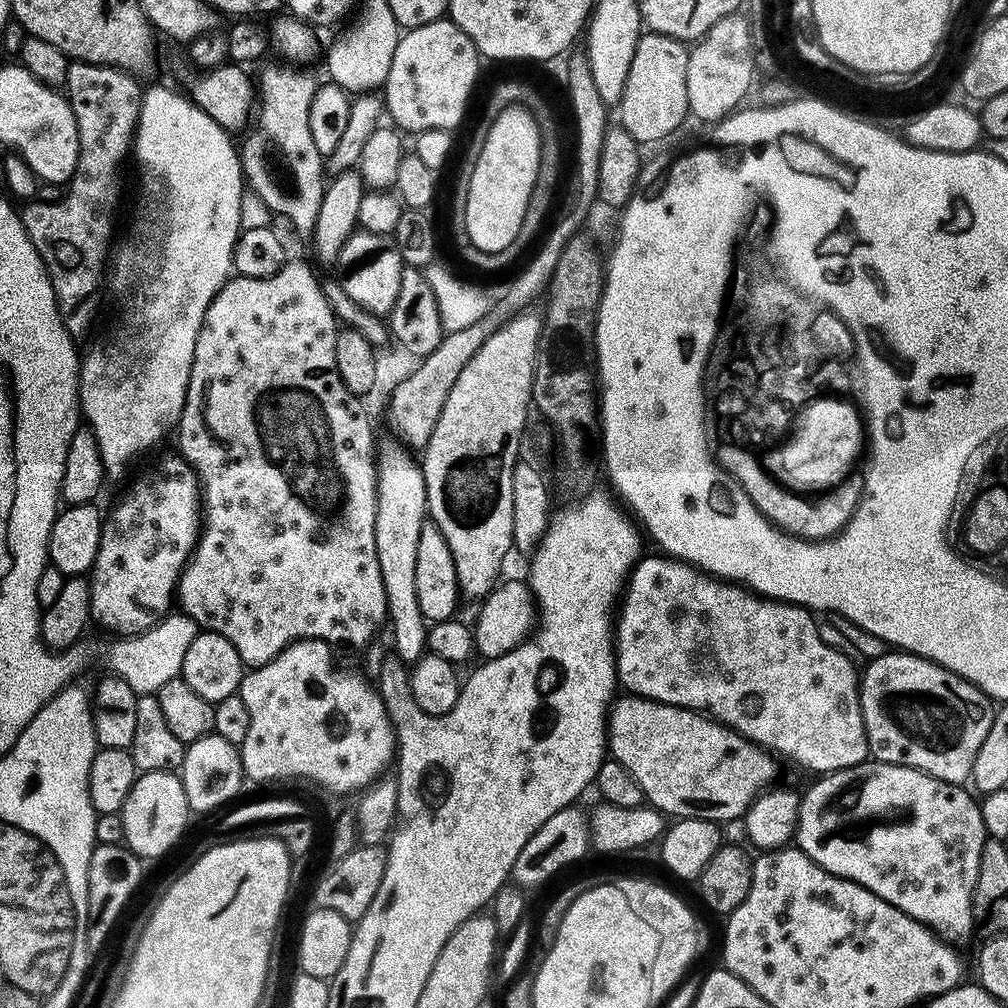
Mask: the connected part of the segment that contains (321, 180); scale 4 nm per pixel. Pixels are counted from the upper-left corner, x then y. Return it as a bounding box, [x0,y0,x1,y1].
[238,64,326,238]

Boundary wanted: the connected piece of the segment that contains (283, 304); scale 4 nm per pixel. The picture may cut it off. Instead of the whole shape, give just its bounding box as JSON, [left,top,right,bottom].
[174,259,388,669]

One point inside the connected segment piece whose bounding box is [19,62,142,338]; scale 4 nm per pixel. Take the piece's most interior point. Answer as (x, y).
(73, 235)

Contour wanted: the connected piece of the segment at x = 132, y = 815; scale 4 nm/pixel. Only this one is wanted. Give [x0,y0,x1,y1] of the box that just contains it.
[119,772,190,861]

